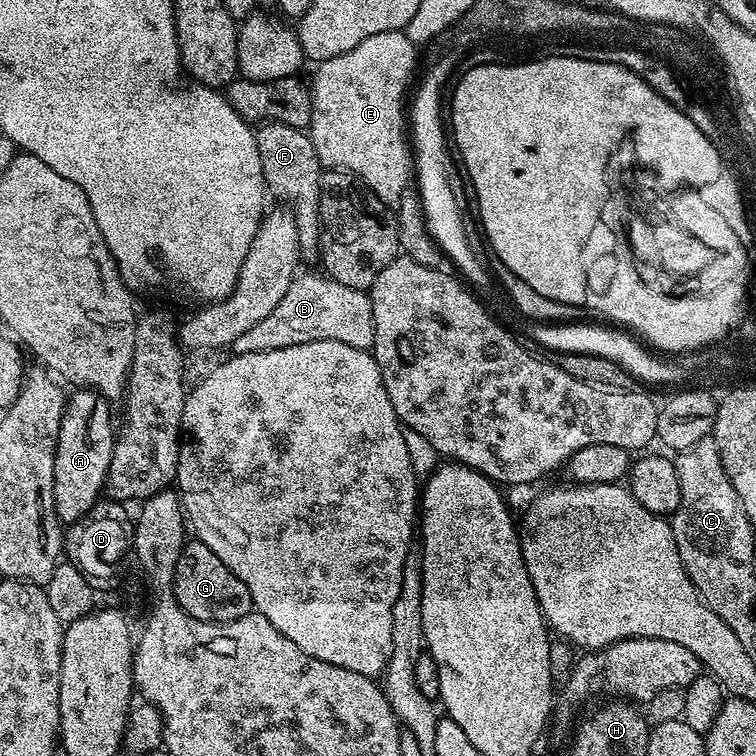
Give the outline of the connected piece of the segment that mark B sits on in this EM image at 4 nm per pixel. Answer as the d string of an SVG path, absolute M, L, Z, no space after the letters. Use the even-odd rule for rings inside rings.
M297 275L292 281L290 290L286 290L282 302L262 318L252 329L246 330L242 338L233 342L231 351L265 352L278 350L286 346L294 346L302 342L346 342L346 346L371 349L374 338L374 322L372 321L372 301L367 291L350 286L342 286L342 282L329 280L327 275Z

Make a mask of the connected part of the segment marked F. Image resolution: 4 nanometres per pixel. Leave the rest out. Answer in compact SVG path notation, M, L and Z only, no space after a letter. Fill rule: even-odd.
M281 120L264 122L255 129L258 158L262 162L264 186L292 209L298 226L298 246L305 261L317 259L320 250L320 178L322 165L305 129L283 124Z

